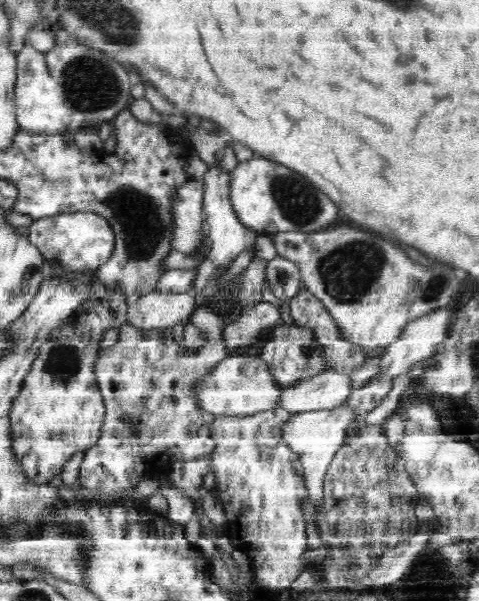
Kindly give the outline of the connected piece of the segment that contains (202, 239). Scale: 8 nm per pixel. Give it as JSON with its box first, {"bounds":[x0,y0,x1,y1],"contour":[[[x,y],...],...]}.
{"bounds":[168,177,212,265],"contour":[[[200,177],[190,178],[184,182],[173,187],[171,197],[169,197],[168,210],[170,223],[172,223],[170,249],[194,259],[198,265],[203,265],[209,259],[209,253],[212,249],[212,239],[209,236],[210,229],[204,212],[204,180]]]}

